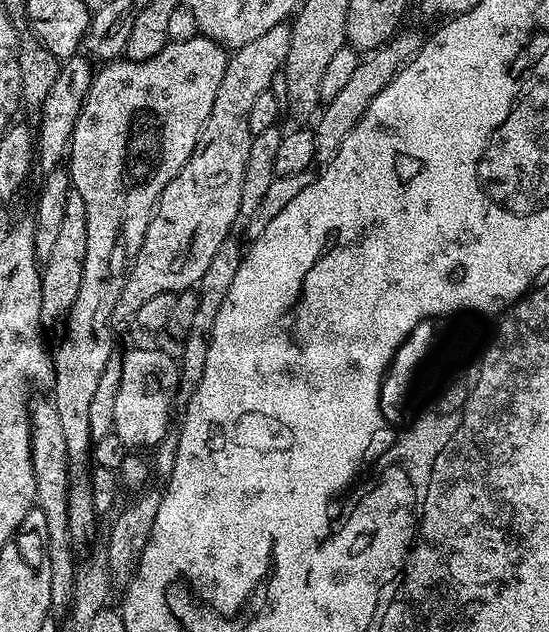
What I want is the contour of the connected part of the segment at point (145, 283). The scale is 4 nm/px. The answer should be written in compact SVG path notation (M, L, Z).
M282 24L263 32L259 40L251 40L251 44L243 44L229 54L225 75L223 80L219 80L219 92L215 92L215 104L211 104L211 112L207 116L207 124L203 124L201 135L195 144L195 152L167 184L167 188L163 188L157 206L153 209L147 236L143 236L143 244L137 249L136 254L132 255L123 290L119 292L119 302L115 311L118 319L132 319L139 312L139 308L143 308L143 304L147 304L147 300L154 296L177 294L196 287L203 272L207 272L211 260L215 260L215 252L219 252L221 245L230 239L229 232L241 214L243 168L247 168L247 152L251 152L251 140L254 136L249 131L247 115L255 105L255 96L259 96L274 85L273 77L276 74L278 77L290 44L289 26Z

